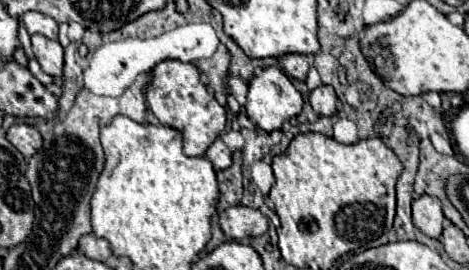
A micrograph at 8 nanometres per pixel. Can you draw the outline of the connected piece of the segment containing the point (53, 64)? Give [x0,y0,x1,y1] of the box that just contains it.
[31,34,63,76]

